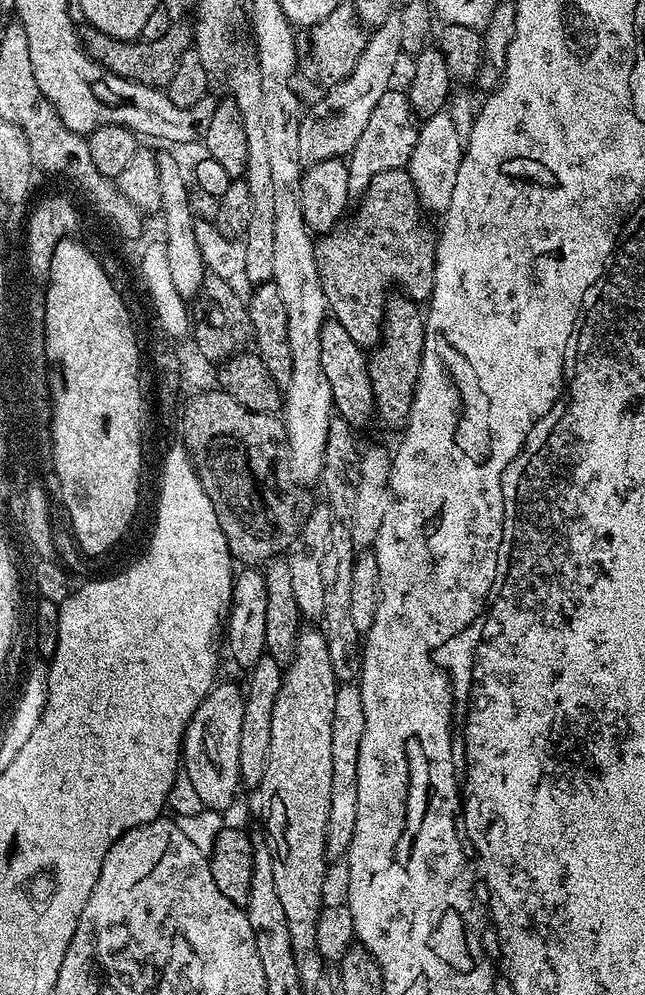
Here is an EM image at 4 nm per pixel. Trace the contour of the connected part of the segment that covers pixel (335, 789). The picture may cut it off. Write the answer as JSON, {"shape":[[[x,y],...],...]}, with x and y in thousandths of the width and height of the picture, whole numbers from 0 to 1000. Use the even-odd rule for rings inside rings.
{"shape":[[[557,686],[527,687],[518,697],[518,730],[512,734],[512,767],[518,773],[518,778],[512,778],[512,823],[505,825],[505,858],[510,865],[521,866],[521,863],[538,861],[540,851],[549,842],[549,830],[555,826],[555,754],[561,750],[561,738],[567,734],[567,714],[561,714],[561,697],[558,696]]]}

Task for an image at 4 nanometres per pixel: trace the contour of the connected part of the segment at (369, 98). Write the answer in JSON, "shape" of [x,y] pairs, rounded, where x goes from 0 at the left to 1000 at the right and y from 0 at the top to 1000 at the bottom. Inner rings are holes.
{"shape":[[[609,14],[598,22],[575,29],[571,42],[555,58],[555,66],[516,88],[507,89],[490,106],[473,112],[462,131],[462,155],[473,166],[482,167],[501,161],[519,161],[538,158],[546,149],[561,139],[567,123],[592,99],[609,87],[608,75],[614,72],[614,63],[623,59],[623,22],[619,15]]]}

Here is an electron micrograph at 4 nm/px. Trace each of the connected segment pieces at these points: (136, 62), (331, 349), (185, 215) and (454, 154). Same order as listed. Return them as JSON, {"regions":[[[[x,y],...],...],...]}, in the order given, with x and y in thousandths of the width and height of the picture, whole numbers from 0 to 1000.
{"regions":[[[[135,22],[122,25],[124,44],[133,50],[133,54],[152,66],[171,70],[171,74],[183,74],[183,78],[211,80],[216,84],[225,84],[234,88],[259,89],[267,83],[270,74],[276,70],[276,62],[282,54],[288,54],[298,47],[296,23],[268,23],[265,30],[251,38],[243,40],[225,40],[222,38],[208,40],[184,40],[146,25]]],[[[518,320],[504,321],[499,328],[499,373],[505,375],[505,384],[512,384],[515,409],[532,425],[552,431],[580,422],[583,401],[571,375],[571,358],[566,351],[558,350],[549,340],[543,340],[530,324]]],[[[242,157],[245,167],[245,183],[251,187],[251,203],[248,213],[254,217],[254,234],[251,240],[257,247],[257,259],[264,262],[264,275],[270,278],[270,285],[276,287],[276,295],[298,299],[309,294],[316,284],[319,270],[313,263],[313,255],[307,255],[307,243],[301,239],[301,227],[305,219],[298,216],[293,186],[285,185],[285,177],[279,174],[279,165],[267,157]]],[[[695,111],[662,118],[650,126],[650,130],[648,143],[636,155],[629,168],[653,206],[665,214],[670,212],[687,215],[698,207],[698,199],[704,195],[704,182],[710,180],[710,167],[716,167],[722,145],[710,135],[704,119]]]]}

